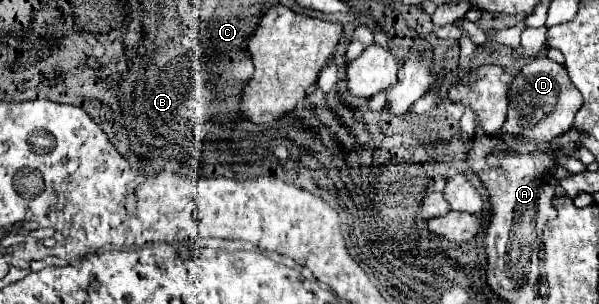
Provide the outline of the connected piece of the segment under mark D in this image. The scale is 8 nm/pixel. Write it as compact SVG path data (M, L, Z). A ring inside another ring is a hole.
M536 58L530 64L526 64L516 78L512 80L510 86L510 114L506 116L506 122L502 126L502 134L504 136L514 136L514 132L524 132L526 140L542 140L542 142L550 142L552 138L568 132L574 124L574 116L578 112L578 108L582 106L582 94L578 92L578 88L574 88L574 84L570 84L570 78L566 76L566 68L558 62L552 62L550 58Z

